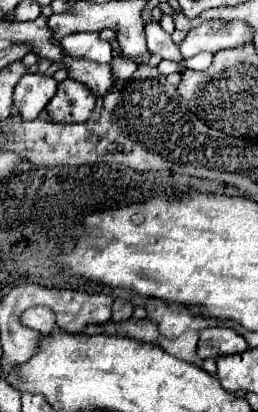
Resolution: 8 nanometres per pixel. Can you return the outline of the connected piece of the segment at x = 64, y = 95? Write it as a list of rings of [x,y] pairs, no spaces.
[[[64,80],[58,84],[54,98],[46,106],[52,122],[86,122],[96,106],[96,96],[86,84]]]

